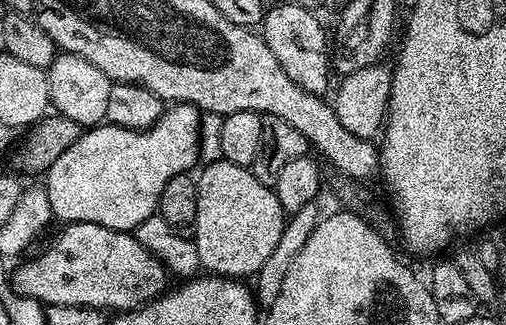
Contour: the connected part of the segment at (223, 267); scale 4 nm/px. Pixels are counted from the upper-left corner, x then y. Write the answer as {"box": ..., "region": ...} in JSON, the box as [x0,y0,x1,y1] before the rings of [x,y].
{"box":[194,161,286,280],"region":[[[223,161],[209,162],[204,168],[196,179],[198,217],[194,228],[201,268],[226,279],[247,280],[274,253],[274,245],[282,237],[286,212],[275,190],[262,185],[249,168]]]}

